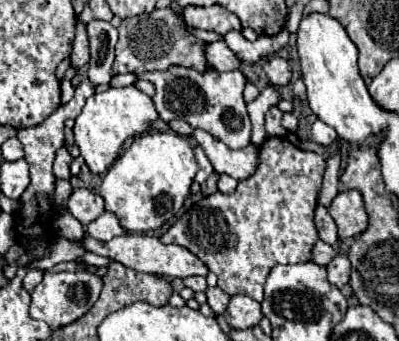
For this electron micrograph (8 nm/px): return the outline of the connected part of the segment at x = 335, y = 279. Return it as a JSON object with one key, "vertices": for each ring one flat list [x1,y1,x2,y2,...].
{"vertices":[[335,255,327,265,327,273,329,273,329,283,341,289,343,285,349,283,349,273,351,273,349,259,345,255]]}

